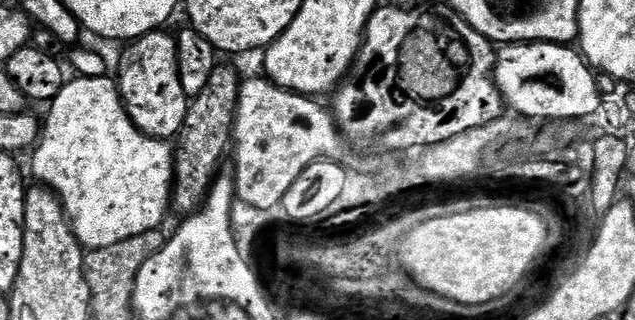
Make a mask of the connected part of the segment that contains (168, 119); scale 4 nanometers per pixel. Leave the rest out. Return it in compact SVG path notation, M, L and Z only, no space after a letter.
M167 29L150 31L130 44L119 59L119 95L127 116L141 133L154 139L174 140L183 130L189 96L181 89L175 35Z

